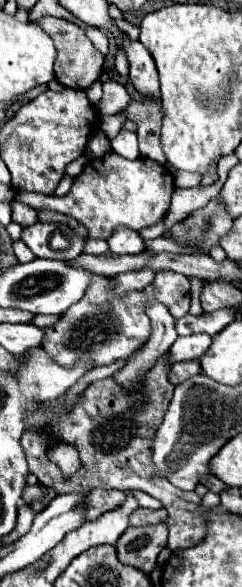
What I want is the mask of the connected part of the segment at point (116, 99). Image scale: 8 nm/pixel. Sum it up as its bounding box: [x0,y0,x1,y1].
[96,80,130,114]

